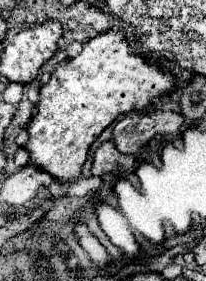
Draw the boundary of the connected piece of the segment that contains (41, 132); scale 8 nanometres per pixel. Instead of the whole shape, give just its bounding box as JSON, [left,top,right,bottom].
[26,30,176,182]

